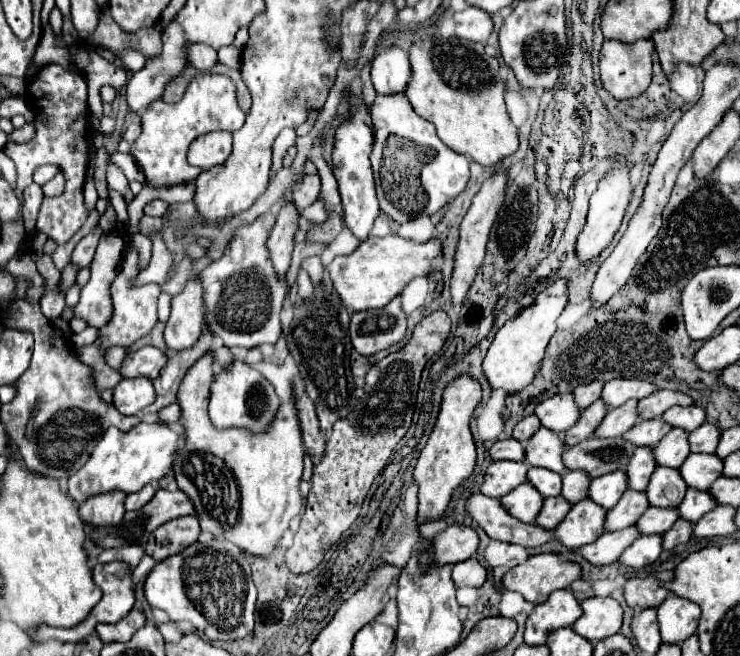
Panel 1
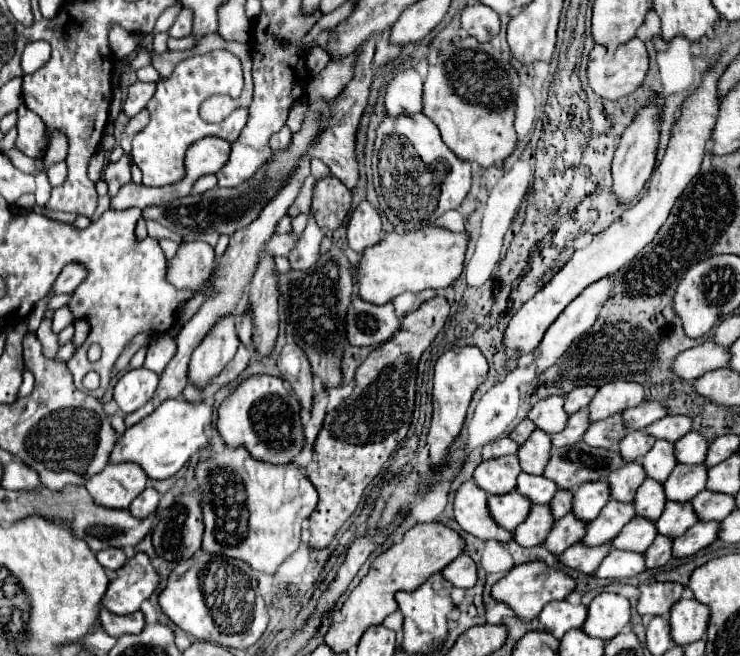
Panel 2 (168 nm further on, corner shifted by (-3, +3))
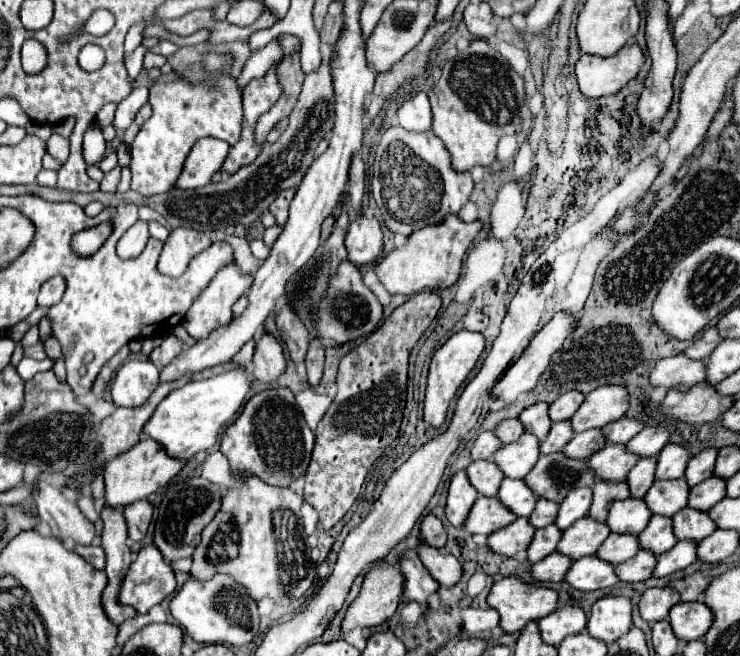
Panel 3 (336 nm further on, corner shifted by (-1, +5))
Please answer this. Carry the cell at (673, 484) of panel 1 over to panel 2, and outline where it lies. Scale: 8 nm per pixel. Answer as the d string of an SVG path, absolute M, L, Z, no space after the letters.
M646 479L640 485L640 489L638 489L632 503L634 503L634 509L636 509L636 517L656 521L662 515L662 509L666 505L664 487L654 479Z

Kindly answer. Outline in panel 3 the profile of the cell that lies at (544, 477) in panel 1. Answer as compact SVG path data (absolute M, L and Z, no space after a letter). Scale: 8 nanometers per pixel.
M504 479L502 487L498 491L498 499L512 509L518 517L528 517L532 513L532 507L536 505L536 493L528 489L528 485L522 479Z

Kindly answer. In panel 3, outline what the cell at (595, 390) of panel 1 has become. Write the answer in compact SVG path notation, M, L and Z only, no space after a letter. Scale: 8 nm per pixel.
M576 389L560 395L550 405L550 417L552 417L552 421L566 421L566 419L570 419L576 413L576 409L580 407L582 401L584 401L584 393L576 391Z

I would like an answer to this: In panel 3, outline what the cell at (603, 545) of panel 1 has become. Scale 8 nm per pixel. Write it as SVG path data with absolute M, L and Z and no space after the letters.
M554 551L548 557L544 557L542 561L532 565L532 575L536 581L564 581L572 563L574 561L568 555Z

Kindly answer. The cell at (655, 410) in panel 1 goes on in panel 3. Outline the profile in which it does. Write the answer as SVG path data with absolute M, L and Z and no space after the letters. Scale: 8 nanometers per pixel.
M622 417L622 419L612 421L606 427L602 427L602 433L604 433L606 441L610 441L610 443L628 443L642 429L644 429L642 421L638 421L634 417Z

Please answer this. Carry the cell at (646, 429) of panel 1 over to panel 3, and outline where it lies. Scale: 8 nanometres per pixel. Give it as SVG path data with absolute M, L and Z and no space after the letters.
M608 443L604 449L600 449L588 459L588 467L594 469L598 479L622 481L628 475L628 471L636 465L636 461L638 455L630 453L626 445Z

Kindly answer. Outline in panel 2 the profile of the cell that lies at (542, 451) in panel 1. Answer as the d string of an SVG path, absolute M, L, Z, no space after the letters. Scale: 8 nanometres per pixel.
M536 429L532 435L526 439L526 443L520 445L518 449L518 461L524 473L530 475L542 475L548 459L550 459L550 435L544 431Z

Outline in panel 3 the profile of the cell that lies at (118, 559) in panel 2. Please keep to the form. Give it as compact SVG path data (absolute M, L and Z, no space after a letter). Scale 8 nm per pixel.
M76 545L74 551L78 555L84 555L84 559L94 565L96 569L104 569L106 567L106 555L104 549L100 545Z

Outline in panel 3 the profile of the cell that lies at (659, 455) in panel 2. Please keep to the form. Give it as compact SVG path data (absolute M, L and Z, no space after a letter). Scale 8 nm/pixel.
M642 457L632 471L628 473L628 485L630 485L630 495L632 497L644 497L648 489L652 487L656 479L656 459L654 457Z

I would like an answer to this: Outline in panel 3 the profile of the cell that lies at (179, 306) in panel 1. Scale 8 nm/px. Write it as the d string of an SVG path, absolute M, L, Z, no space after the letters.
M174 229L164 243L162 255L158 259L158 273L166 277L180 277L192 257L212 245L210 237L194 229Z

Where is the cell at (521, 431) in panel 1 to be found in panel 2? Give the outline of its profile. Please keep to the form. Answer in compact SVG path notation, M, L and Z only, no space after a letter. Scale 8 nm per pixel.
M524 419L524 421L520 421L516 427L514 427L514 431L508 435L512 441L516 441L518 445L522 445L528 437L530 437L530 433L536 429L536 425L530 421L530 419Z

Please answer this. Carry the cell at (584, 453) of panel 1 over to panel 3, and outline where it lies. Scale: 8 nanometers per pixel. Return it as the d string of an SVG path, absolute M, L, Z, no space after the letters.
M562 451L540 455L534 469L524 477L538 497L558 503L576 487L592 487L594 479L596 473L588 469L588 459L570 459Z

